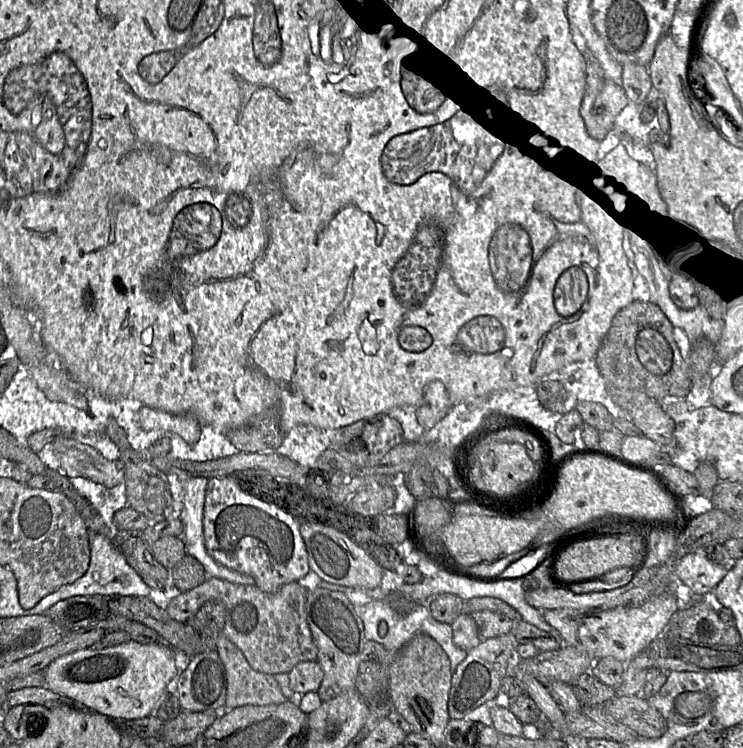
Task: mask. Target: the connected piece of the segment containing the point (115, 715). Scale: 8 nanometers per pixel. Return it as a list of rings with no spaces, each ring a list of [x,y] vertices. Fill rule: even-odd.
[[[134,640],[107,648],[86,648],[58,657],[44,670],[45,687],[111,720],[132,720],[155,711],[169,682],[178,676],[176,651]]]

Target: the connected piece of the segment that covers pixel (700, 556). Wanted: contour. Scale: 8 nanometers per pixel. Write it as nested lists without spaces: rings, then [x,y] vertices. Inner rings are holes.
[[[704,551],[688,553],[675,565],[676,576],[695,597],[710,597],[727,572],[727,567],[711,562]]]

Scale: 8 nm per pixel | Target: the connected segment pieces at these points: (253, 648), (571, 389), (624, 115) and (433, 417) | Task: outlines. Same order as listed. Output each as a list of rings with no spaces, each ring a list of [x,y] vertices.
[[[208,578],[198,587],[174,595],[165,608],[167,614],[180,623],[194,618],[201,606],[210,600],[219,600],[225,607],[226,619],[222,633],[234,643],[244,654],[252,669],[264,674],[276,675],[289,673],[297,664],[305,661],[316,661],[318,649],[313,641],[312,634],[306,619],[306,600],[308,590],[291,582],[285,584],[274,593],[266,593],[254,585],[241,585],[226,580]]]
[[[595,359],[574,362],[548,375],[551,375],[549,380],[561,382],[566,390],[564,413],[575,409],[580,401],[592,401],[603,404],[614,419],[630,419],[628,413],[610,398]]]
[[[634,102],[621,111],[614,127],[603,140],[603,153],[623,144],[631,158],[655,172],[655,159],[650,149],[650,127],[634,115]]]
[[[433,380],[424,387],[422,404],[416,409],[417,420],[425,430],[432,429],[452,406],[445,385],[440,380]]]

